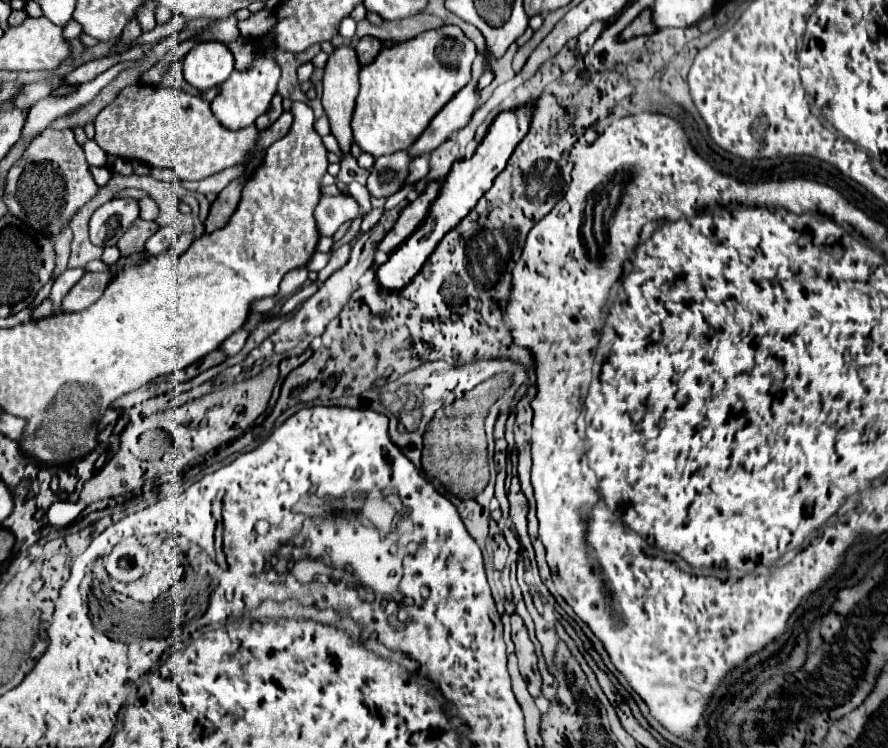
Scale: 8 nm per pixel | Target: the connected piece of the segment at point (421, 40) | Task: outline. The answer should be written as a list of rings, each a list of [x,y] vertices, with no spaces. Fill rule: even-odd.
[[[440,26],[438,30],[422,32],[420,36],[400,42],[394,48],[380,50],[376,60],[360,70],[360,94],[356,100],[356,110],[352,116],[354,140],[362,148],[362,152],[372,154],[374,158],[392,154],[398,150],[408,150],[418,136],[426,130],[430,120],[470,82],[470,68],[476,58],[476,46],[458,26]],[[440,56],[450,56],[450,68],[444,66]]]

